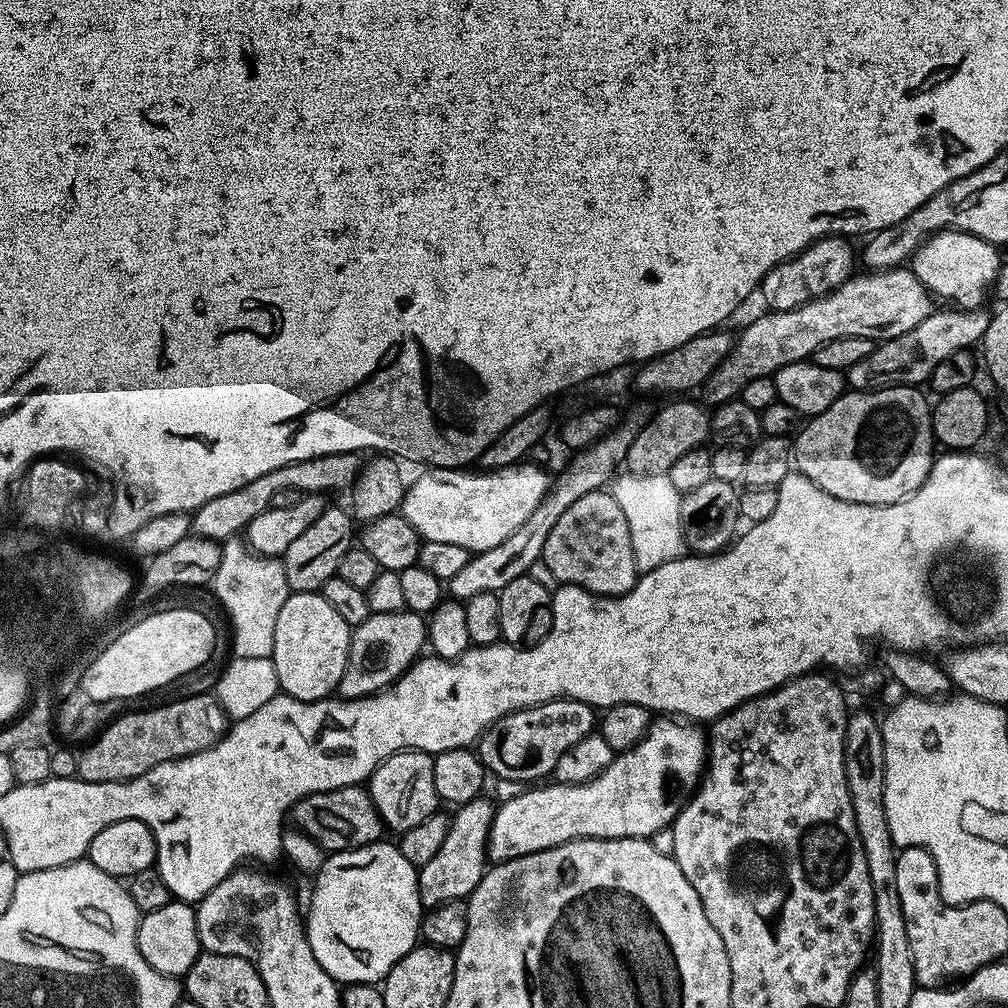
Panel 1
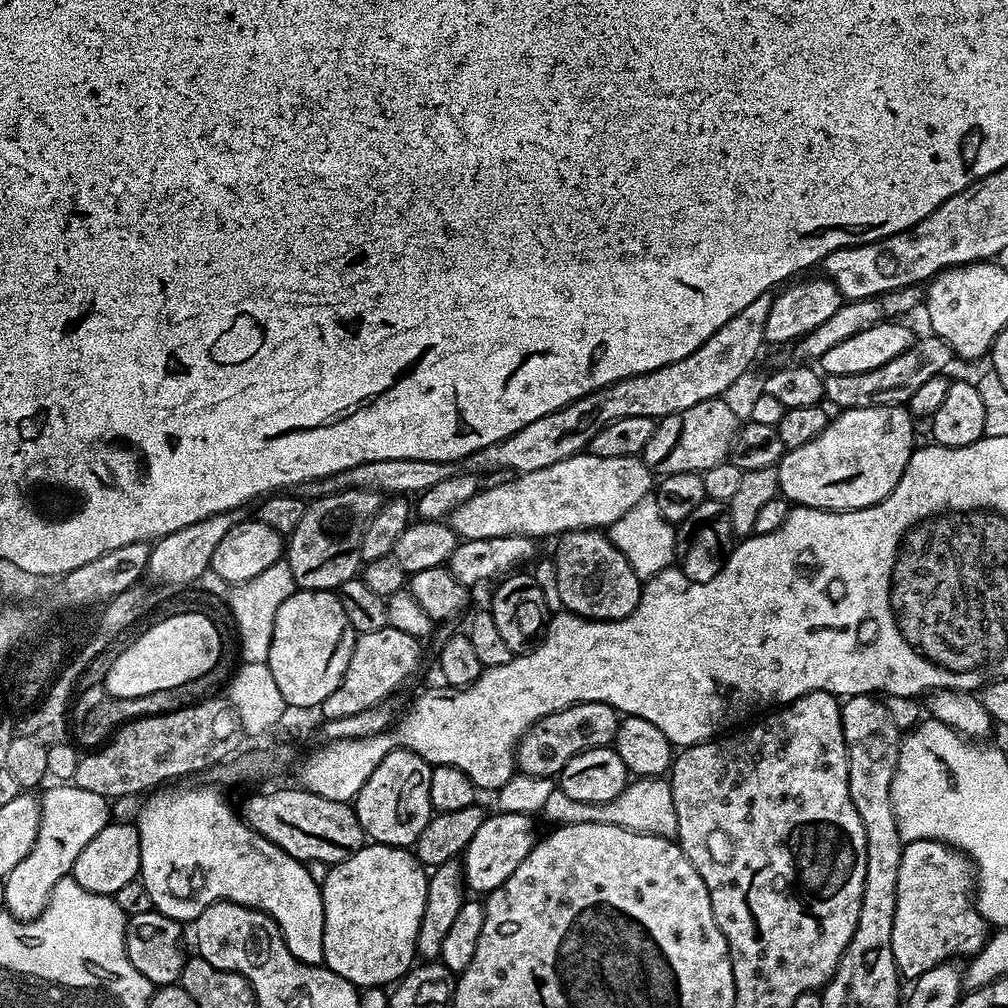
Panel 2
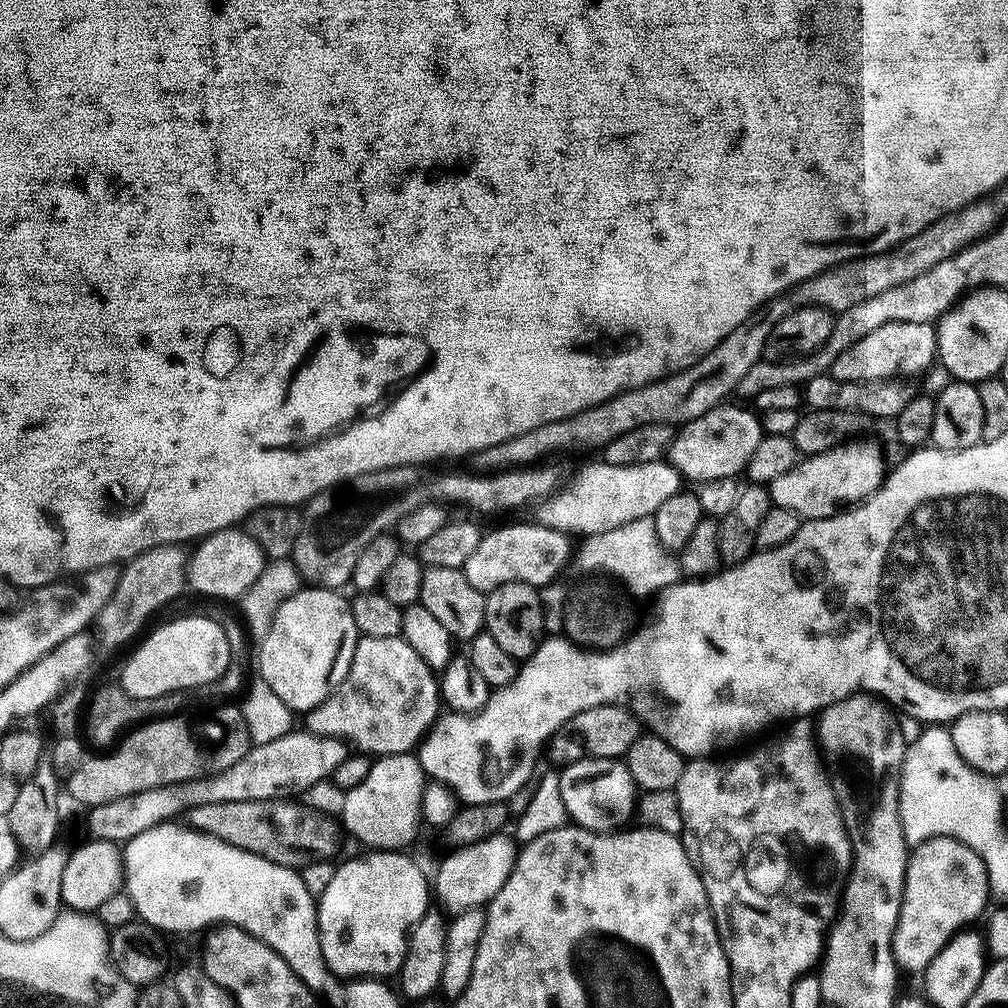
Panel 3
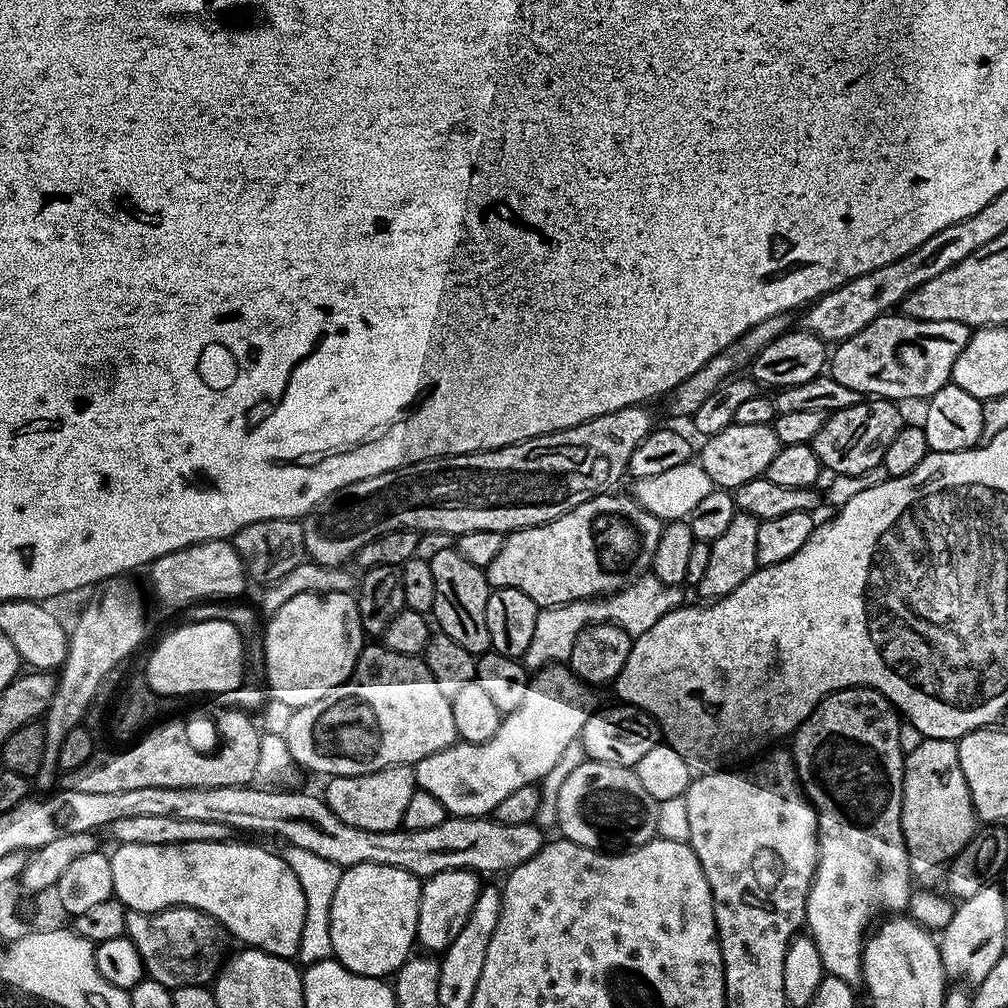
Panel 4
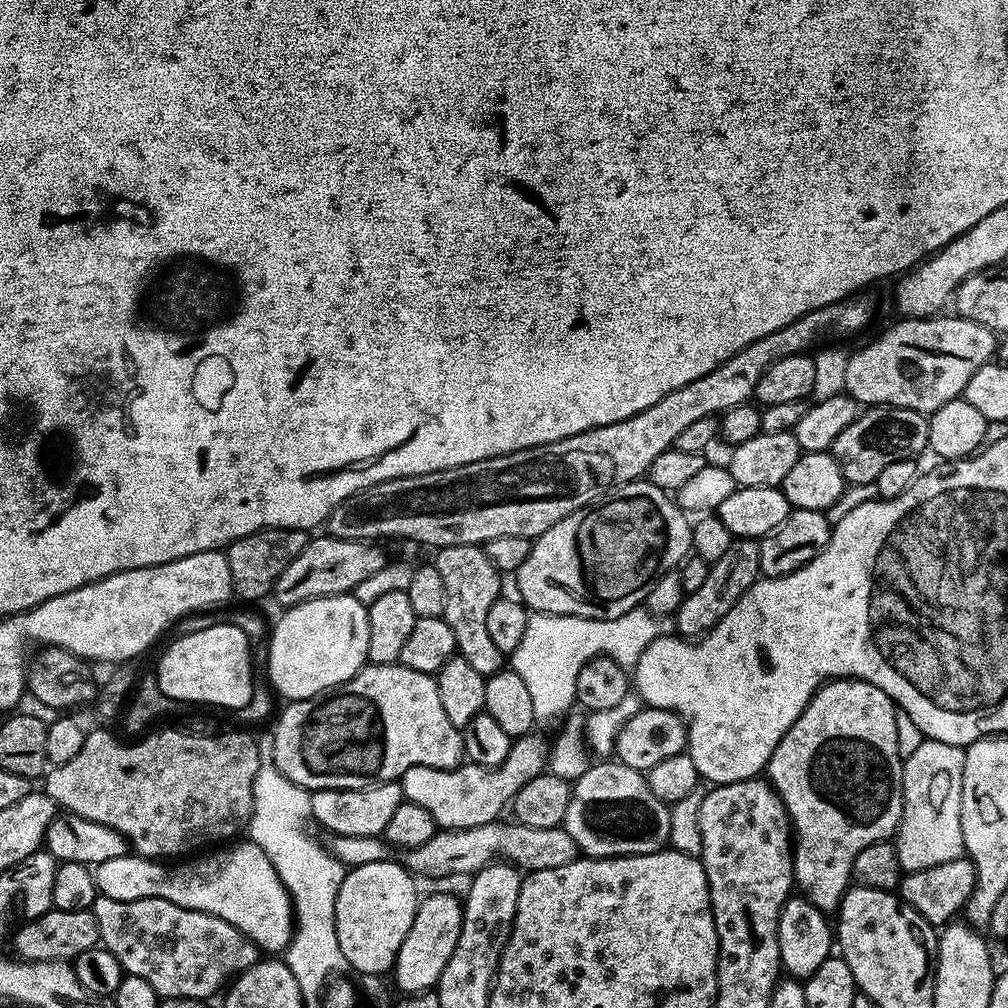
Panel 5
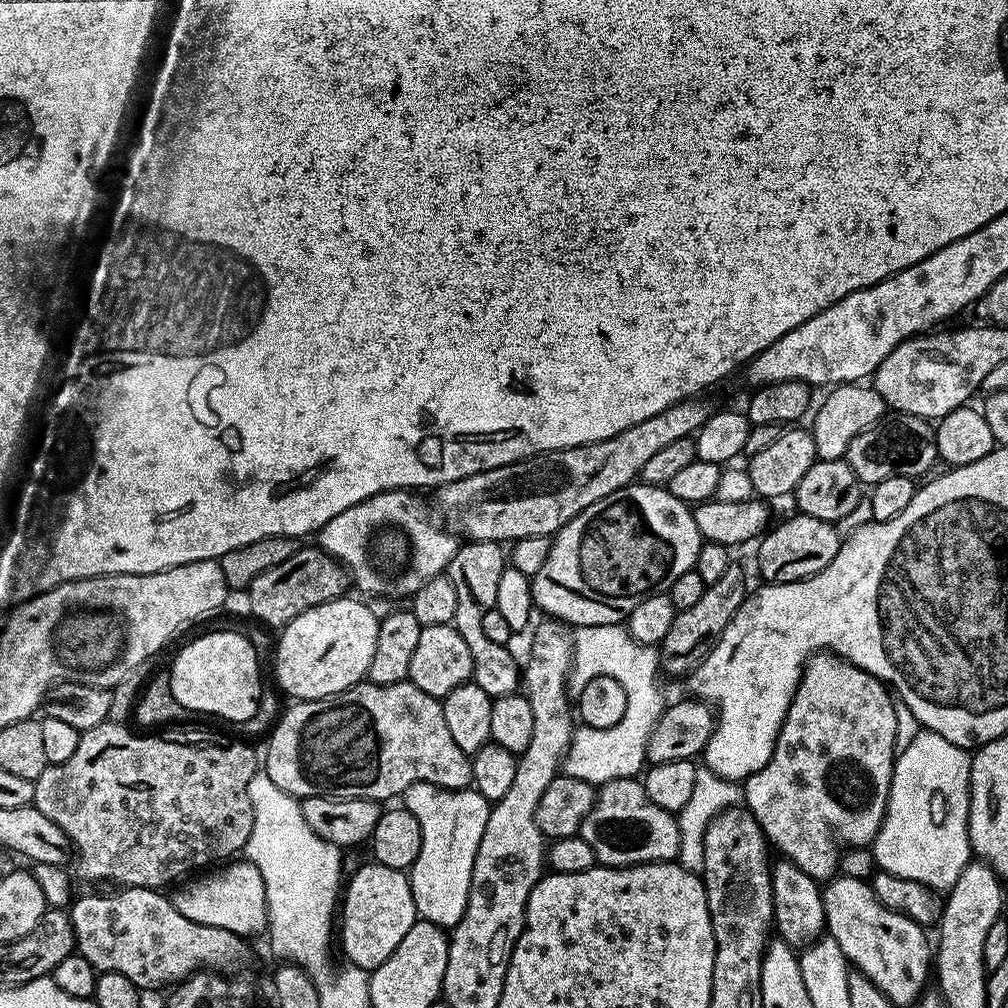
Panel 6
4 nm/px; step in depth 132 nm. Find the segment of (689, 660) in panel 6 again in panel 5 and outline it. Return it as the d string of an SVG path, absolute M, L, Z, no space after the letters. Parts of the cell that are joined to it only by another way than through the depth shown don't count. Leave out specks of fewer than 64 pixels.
M733 539L730 550L726 550L722 558L711 561L710 565L706 582L698 590L687 593L674 613L676 632L681 637L699 638L715 628L718 621L730 614L734 602L738 602L742 594L746 594L746 590L750 590L750 586L761 579L759 543L755 540Z

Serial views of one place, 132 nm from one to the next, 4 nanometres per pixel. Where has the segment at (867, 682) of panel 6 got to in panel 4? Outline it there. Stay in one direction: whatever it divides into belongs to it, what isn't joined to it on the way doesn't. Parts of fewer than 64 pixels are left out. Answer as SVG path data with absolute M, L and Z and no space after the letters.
M863 686L844 688L841 692L831 692L790 740L792 761L796 763L804 795L816 810L820 835L820 857L806 902L806 928L818 946L818 954L822 954L825 973L853 986L861 983L864 974L864 942L874 921L881 914L903 913L914 891L914 877L900 821L906 759L900 745L901 723L900 713L882 693Z

